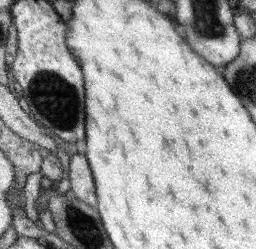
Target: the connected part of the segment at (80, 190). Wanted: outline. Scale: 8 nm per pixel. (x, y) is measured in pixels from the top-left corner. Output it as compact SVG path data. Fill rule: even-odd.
M76 153L68 157L68 175L69 191L73 196L86 202L89 206L94 206L97 203L95 185L84 154Z

